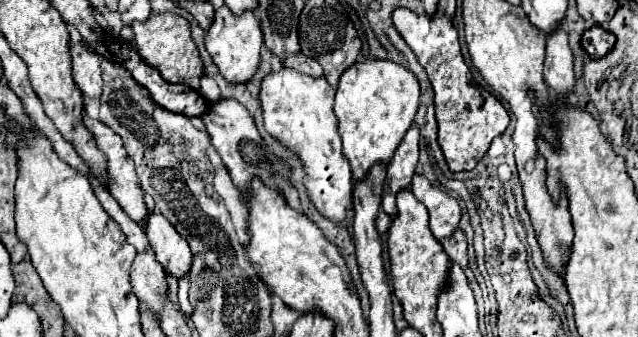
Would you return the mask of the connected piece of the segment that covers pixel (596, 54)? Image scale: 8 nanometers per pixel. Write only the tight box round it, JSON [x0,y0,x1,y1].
[582,25,614,59]

